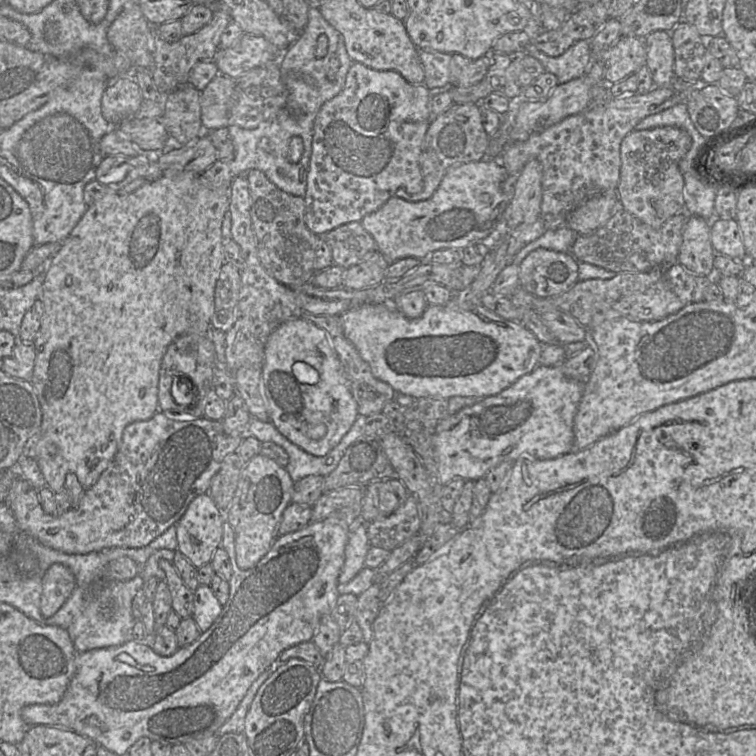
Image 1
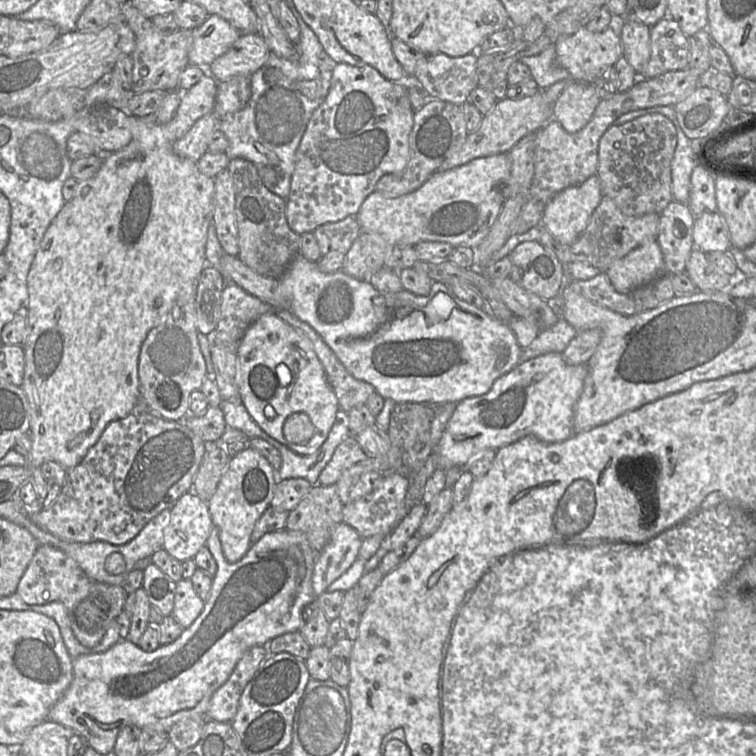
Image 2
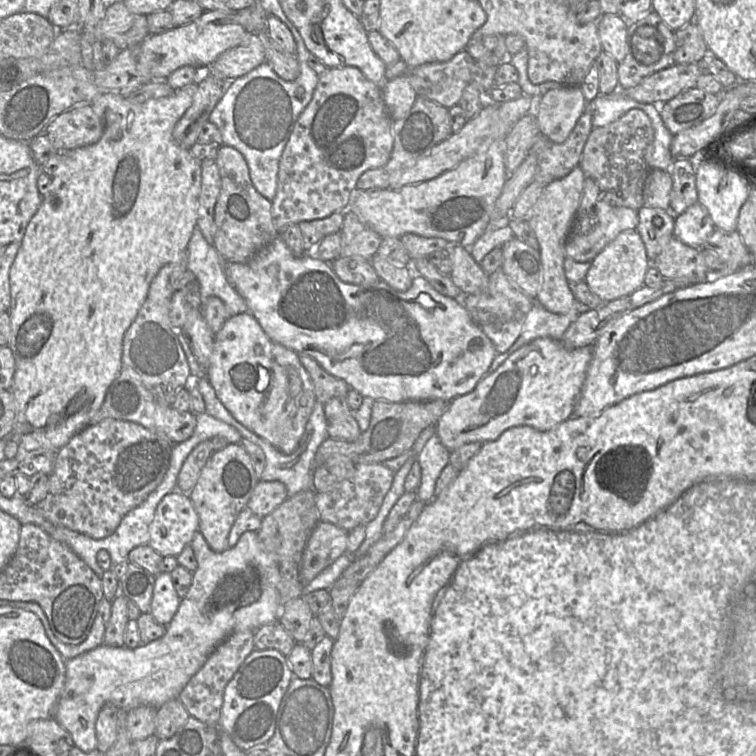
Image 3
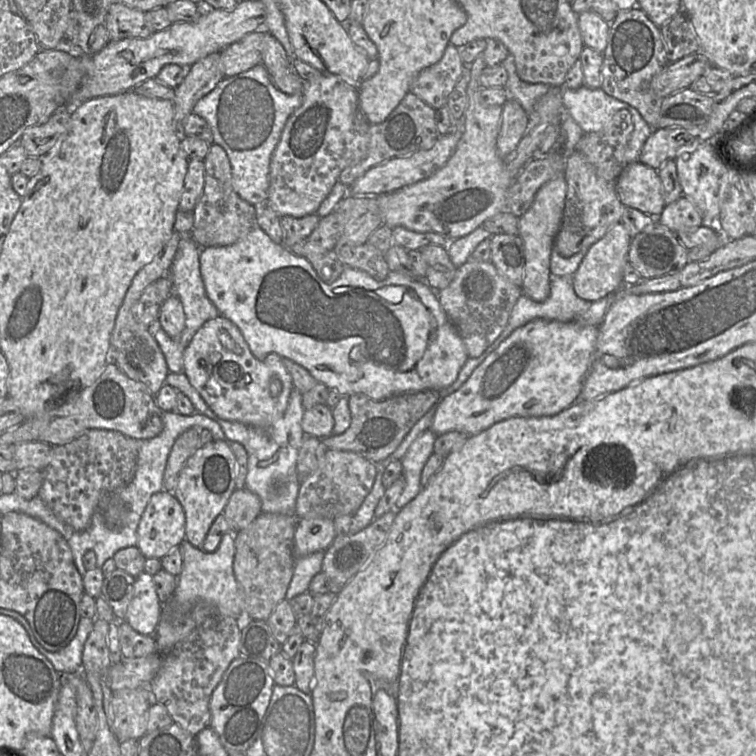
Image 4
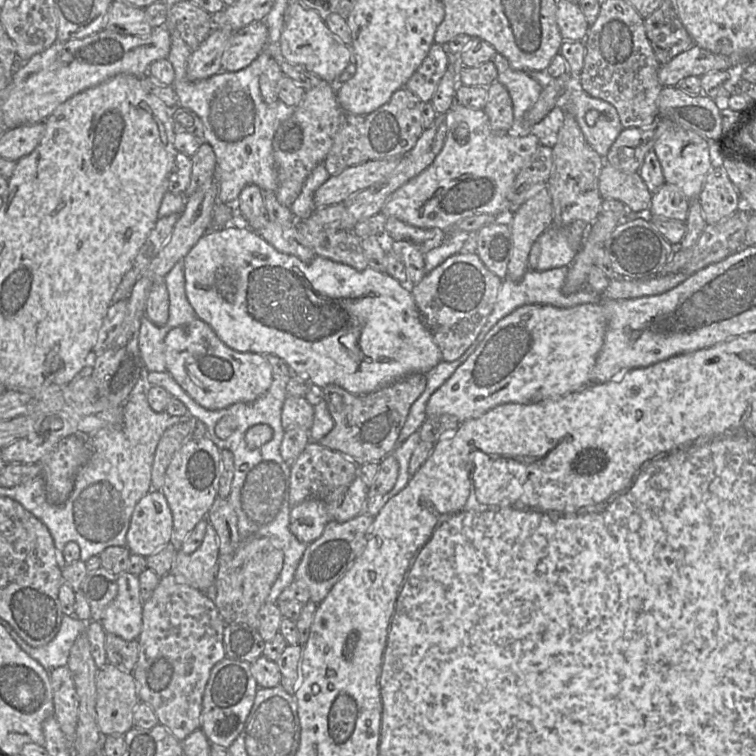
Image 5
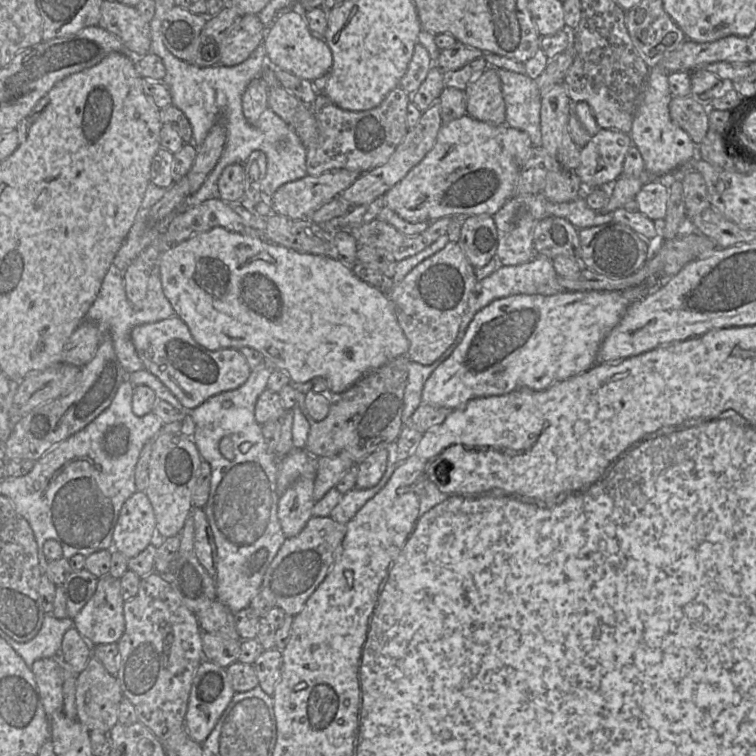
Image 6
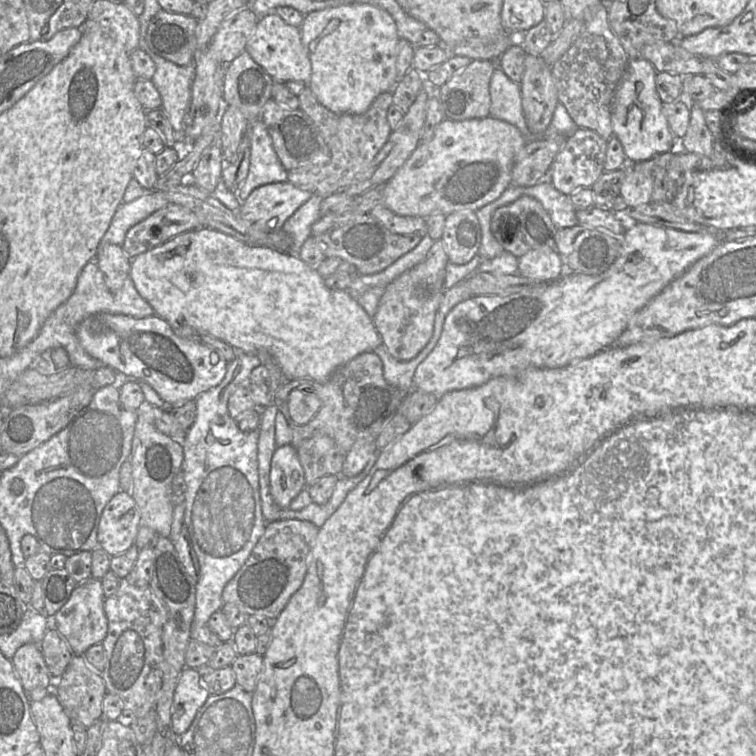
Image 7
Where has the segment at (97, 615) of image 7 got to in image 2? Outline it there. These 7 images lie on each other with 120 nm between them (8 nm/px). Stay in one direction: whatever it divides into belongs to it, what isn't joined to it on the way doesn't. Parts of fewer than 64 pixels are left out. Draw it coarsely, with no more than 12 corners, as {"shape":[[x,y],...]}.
{"shape":[[189,579],[176,582],[170,616],[187,628],[205,600]]}

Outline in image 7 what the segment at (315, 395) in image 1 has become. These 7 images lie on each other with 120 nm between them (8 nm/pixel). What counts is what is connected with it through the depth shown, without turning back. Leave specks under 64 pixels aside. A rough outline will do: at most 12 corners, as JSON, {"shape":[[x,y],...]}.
{"shape":[[98,313],[92,358],[169,404],[219,385],[228,361],[163,318]]}

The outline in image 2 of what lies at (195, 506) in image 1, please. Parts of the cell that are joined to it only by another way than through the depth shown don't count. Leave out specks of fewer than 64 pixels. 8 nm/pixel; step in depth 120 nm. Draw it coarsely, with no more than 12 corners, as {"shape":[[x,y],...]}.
{"shape":[[186,493],[169,512],[163,550],[193,560],[214,528],[208,505]]}

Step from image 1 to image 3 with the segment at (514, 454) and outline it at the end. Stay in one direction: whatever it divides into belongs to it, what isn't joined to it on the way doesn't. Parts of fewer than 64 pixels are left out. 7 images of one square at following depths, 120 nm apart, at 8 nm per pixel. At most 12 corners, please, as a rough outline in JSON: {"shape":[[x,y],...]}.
{"shape":[[537,338],[435,425],[449,450],[574,415],[593,345]]}

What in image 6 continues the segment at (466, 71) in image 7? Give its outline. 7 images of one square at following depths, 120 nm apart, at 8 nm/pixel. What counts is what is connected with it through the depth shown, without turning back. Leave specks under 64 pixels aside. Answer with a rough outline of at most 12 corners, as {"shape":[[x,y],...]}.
{"shape":[[497,68],[477,74],[464,90],[466,115],[506,125]]}

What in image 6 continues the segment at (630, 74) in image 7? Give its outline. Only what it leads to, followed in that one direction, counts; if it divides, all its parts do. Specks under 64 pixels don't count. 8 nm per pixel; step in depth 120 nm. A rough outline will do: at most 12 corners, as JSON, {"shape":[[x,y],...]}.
{"shape":[[650,68],[629,132],[645,170],[696,157],[671,119],[668,74]]}

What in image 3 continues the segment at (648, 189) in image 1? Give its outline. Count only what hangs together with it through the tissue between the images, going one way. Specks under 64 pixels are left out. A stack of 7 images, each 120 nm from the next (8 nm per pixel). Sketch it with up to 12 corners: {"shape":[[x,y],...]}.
{"shape":[[650,118],[594,128],[579,166],[612,204],[639,210]]}

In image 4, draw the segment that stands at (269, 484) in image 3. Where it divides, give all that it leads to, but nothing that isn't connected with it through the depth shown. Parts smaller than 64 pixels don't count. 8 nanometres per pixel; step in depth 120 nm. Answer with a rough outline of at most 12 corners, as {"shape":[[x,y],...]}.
{"shape":[[237,489],[222,513],[234,534],[262,512],[260,497]]}

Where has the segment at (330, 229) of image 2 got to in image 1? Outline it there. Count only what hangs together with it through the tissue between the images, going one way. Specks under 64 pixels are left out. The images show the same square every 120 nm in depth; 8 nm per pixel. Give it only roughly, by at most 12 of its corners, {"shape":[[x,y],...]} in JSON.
{"shape":[[360,222],[322,237],[345,269],[378,250]]}

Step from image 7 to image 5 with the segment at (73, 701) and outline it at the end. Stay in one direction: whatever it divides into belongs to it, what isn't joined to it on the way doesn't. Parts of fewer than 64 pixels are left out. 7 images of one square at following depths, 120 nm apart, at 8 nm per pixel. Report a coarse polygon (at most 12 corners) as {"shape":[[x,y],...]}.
{"shape":[[102,664],[97,711],[105,737],[134,729],[132,674]]}

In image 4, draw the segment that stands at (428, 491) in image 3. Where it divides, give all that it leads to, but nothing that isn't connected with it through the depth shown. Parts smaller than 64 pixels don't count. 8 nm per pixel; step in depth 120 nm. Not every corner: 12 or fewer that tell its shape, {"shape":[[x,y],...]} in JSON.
{"shape":[[432,431],[413,441],[402,458],[405,485],[398,509],[422,490],[421,474],[434,453]]}

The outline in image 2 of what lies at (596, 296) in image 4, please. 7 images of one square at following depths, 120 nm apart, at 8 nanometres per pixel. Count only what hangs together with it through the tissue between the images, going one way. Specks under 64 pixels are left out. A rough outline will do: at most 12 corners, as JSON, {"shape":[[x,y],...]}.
{"shape":[[645,242],[604,273],[618,292],[665,274],[661,247]]}

